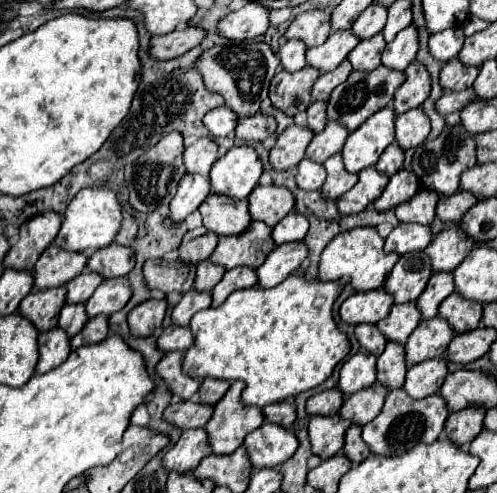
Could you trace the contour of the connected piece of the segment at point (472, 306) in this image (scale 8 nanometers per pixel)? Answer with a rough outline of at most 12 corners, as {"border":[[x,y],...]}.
{"border":[[453,293],[439,305],[439,315],[455,333],[473,331],[481,305]]}

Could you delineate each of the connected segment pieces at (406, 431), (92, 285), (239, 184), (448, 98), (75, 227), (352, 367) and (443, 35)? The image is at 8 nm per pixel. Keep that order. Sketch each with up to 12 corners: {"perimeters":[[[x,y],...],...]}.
{"perimeters":[[[389,391],[363,427],[375,455],[403,455],[435,443],[447,405]],[[97,273],[67,283],[65,303],[85,303],[101,285]],[[233,147],[211,167],[211,191],[245,199],[263,165]],[[471,87],[445,91],[435,109],[441,115],[461,111],[475,101]],[[81,189],[55,245],[93,253],[111,245],[121,205],[109,189]],[[365,351],[345,361],[339,391],[345,399],[375,383],[377,357]],[[447,29],[429,37],[433,59],[447,63],[463,47],[461,29]]]}

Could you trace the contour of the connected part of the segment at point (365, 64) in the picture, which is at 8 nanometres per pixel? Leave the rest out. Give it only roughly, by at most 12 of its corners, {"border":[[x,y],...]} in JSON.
{"border":[[383,35],[359,41],[347,59],[357,71],[373,71],[381,63]]}

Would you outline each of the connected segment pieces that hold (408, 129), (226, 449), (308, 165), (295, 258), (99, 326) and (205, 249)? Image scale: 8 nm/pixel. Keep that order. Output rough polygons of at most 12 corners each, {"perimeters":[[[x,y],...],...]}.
{"perimeters":[[[421,109],[395,119],[395,141],[401,149],[419,147],[429,135]],[[231,383],[205,425],[215,455],[233,453],[263,423]],[[311,159],[297,167],[297,185],[317,191],[325,183],[325,169]],[[303,241],[277,245],[257,269],[259,287],[275,287],[307,257]],[[107,317],[89,319],[71,339],[71,351],[107,339]],[[189,231],[179,245],[179,261],[197,265],[209,259],[219,237]]]}

